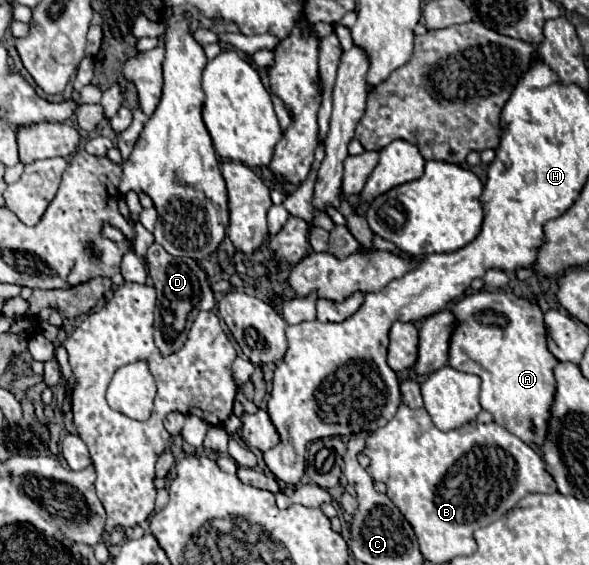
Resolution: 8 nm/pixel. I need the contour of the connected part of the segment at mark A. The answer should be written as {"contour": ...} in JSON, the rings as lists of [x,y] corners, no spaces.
{"contour":[[[476,291],[466,295],[462,301],[454,303],[452,313],[458,319],[458,327],[450,341],[450,359],[448,363],[466,373],[474,373],[482,379],[482,391],[480,391],[480,405],[482,409],[490,411],[494,421],[502,427],[506,427],[510,433],[520,437],[528,445],[542,447],[548,431],[548,419],[550,419],[550,407],[554,403],[556,393],[556,379],[554,379],[554,367],[558,359],[548,351],[546,345],[546,327],[542,319],[542,311],[536,303],[528,299],[520,299],[514,293],[506,291]]]}

